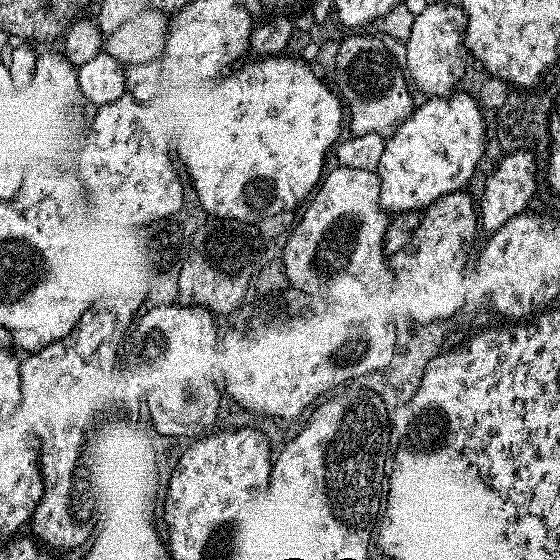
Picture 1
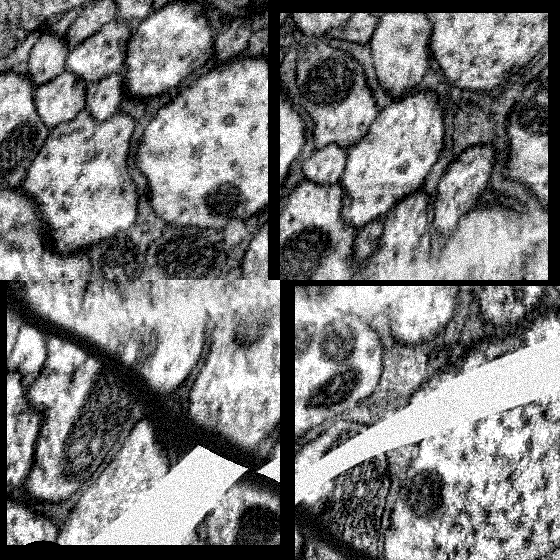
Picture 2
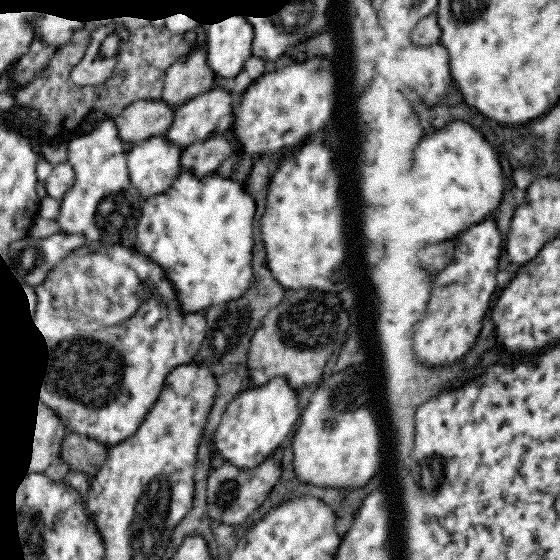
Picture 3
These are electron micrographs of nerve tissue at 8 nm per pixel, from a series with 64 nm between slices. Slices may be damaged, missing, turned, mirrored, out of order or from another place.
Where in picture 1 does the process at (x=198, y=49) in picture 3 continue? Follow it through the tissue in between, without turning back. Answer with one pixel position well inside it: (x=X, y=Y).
(x=126, y=3)

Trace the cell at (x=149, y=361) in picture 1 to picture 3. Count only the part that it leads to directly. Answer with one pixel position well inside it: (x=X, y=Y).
(x=257, y=423)

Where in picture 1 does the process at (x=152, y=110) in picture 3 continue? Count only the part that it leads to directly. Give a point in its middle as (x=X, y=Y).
(x=84, y=41)

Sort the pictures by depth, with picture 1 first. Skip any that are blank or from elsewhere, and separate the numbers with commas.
1, 2, 3

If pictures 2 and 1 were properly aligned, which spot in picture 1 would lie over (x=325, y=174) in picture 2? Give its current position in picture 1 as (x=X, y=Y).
(x=367, y=157)

